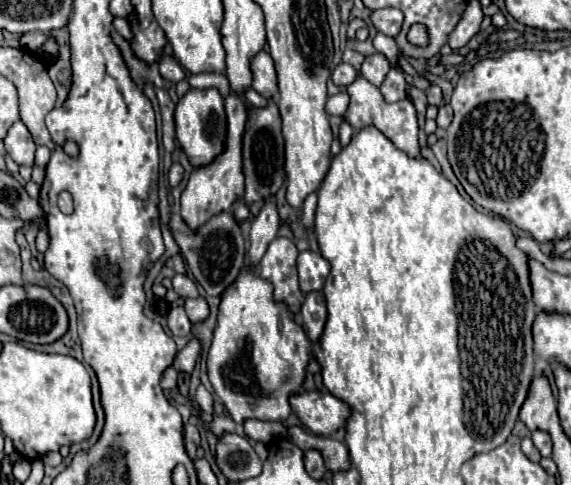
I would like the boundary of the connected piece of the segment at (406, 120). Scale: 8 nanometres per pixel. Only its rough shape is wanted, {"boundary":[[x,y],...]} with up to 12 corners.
{"boundary":[[358,77],[346,87],[342,121],[382,131],[408,157],[420,157],[412,101],[386,103]]}

